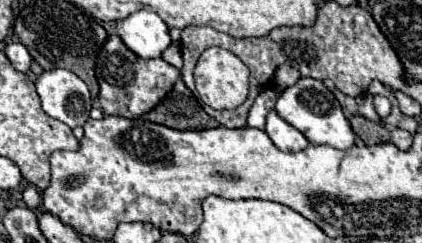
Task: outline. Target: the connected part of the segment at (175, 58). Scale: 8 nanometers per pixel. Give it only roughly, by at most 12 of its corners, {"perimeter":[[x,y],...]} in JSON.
{"perimeter":[[169,45],[161,57],[177,69],[181,67],[179,45]]}

